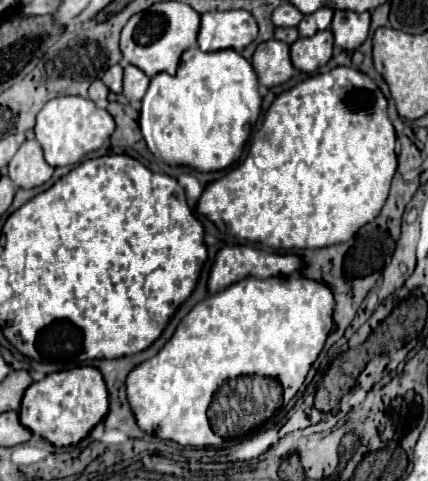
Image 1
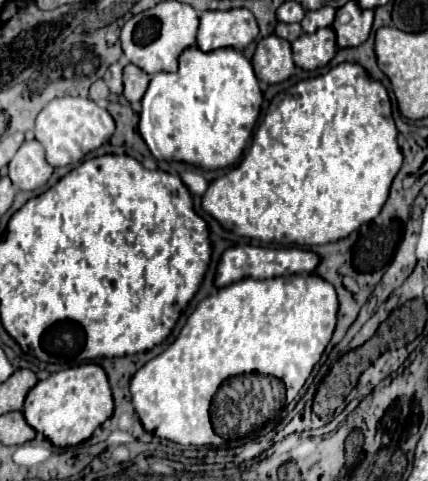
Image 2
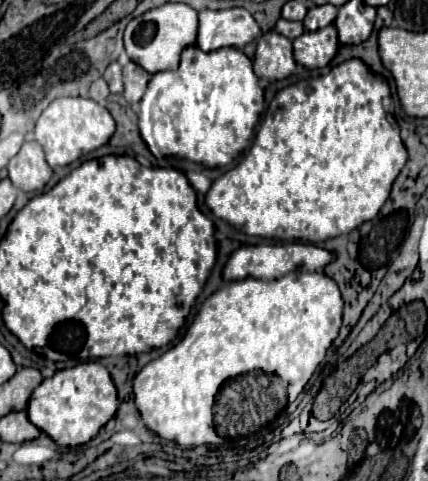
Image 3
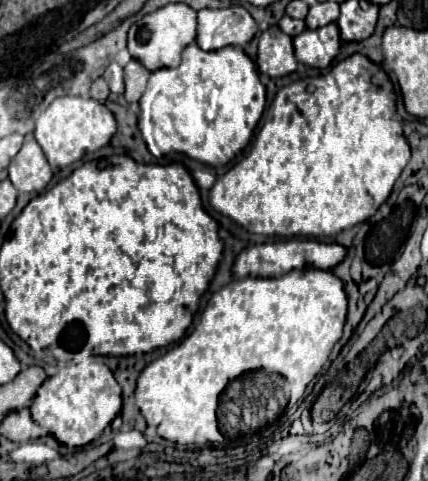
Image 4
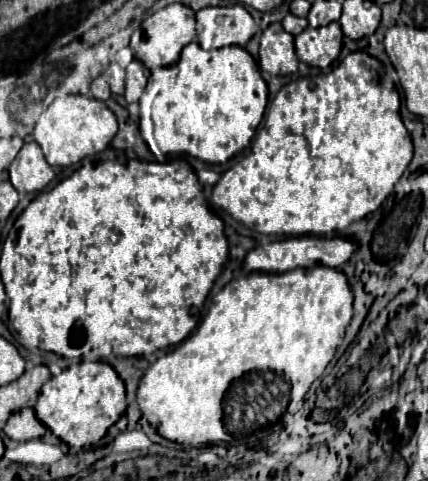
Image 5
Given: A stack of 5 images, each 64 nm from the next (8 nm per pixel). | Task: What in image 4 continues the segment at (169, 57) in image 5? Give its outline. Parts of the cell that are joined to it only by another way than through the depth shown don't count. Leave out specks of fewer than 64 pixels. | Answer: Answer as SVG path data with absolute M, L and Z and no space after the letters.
M168 4L152 14L146 14L128 32L128 50L134 60L144 64L150 72L158 68L176 68L180 64L180 52L184 46L196 40L196 12L188 4Z

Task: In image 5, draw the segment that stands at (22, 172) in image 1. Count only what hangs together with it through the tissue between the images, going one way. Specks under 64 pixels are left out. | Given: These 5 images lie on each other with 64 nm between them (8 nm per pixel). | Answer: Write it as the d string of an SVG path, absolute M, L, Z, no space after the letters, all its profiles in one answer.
M26 142L16 160L12 160L10 168L10 182L18 192L36 192L42 190L50 178L52 178L52 168L48 166L48 162L44 160L44 154L40 152L36 142Z

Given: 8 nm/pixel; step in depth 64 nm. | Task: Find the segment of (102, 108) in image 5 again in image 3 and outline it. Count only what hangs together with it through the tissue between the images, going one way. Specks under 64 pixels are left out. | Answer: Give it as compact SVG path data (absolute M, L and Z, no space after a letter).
M56 98L38 118L34 136L38 144L44 148L46 162L56 168L56 166L66 166L76 162L80 156L108 144L110 136L116 130L116 122L112 114L100 106L98 102L90 98Z

